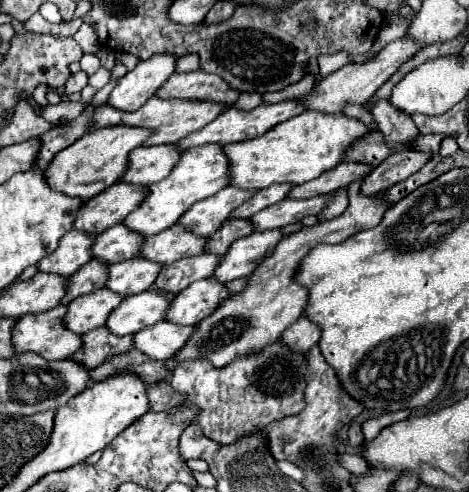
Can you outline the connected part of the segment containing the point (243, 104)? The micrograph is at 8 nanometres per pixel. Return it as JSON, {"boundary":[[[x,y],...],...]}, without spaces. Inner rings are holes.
{"boundary":[[[241,94],[239,100],[235,102],[235,108],[251,110],[251,108],[257,108],[259,104],[261,104],[261,94]]]}

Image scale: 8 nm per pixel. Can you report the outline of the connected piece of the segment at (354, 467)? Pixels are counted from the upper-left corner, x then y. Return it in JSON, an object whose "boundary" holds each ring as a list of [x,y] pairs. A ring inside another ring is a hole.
{"boundary":[[[343,454],[343,466],[347,466],[353,474],[363,474],[369,470],[369,462],[363,456],[355,454]]]}

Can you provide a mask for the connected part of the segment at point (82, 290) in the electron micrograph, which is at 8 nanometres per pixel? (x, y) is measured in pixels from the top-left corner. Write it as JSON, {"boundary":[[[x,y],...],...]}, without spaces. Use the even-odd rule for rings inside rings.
{"boundary":[[[89,260],[83,268],[79,268],[67,284],[67,292],[65,298],[61,300],[61,304],[69,304],[73,298],[81,296],[81,294],[91,294],[99,288],[103,288],[107,282],[107,266],[95,260]]]}

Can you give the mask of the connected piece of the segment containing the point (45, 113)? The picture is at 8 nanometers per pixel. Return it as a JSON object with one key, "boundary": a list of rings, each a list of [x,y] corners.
{"boundary":[[[85,86],[83,92],[81,92],[81,100],[79,102],[63,102],[63,104],[57,104],[57,106],[41,106],[41,116],[51,122],[51,124],[65,124],[65,122],[71,122],[75,120],[83,110],[85,106],[91,102],[95,94],[95,88],[93,86]]]}

